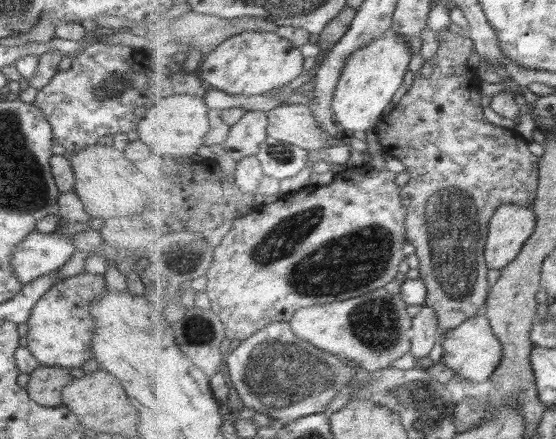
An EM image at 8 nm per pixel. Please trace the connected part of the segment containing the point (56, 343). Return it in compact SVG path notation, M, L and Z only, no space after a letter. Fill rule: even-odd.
M76 273L55 281L31 307L27 323L27 348L43 367L62 369L80 368L91 358L91 336L94 318L90 315L90 302L106 292L102 275Z

